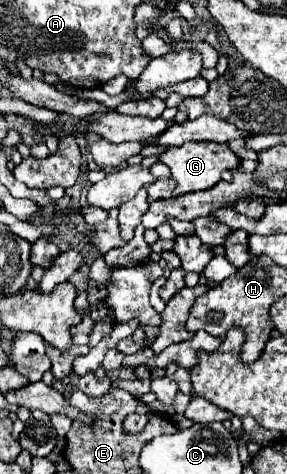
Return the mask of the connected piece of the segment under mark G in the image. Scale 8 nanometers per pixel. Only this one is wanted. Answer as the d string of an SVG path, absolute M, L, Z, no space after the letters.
M190 141L182 147L168 149L160 155L160 161L170 167L172 179L178 183L174 189L174 195L186 195L190 191L204 191L212 189L220 181L220 173L226 169L236 169L240 165L240 157L232 153L232 149L224 143L212 143L212 141Z

